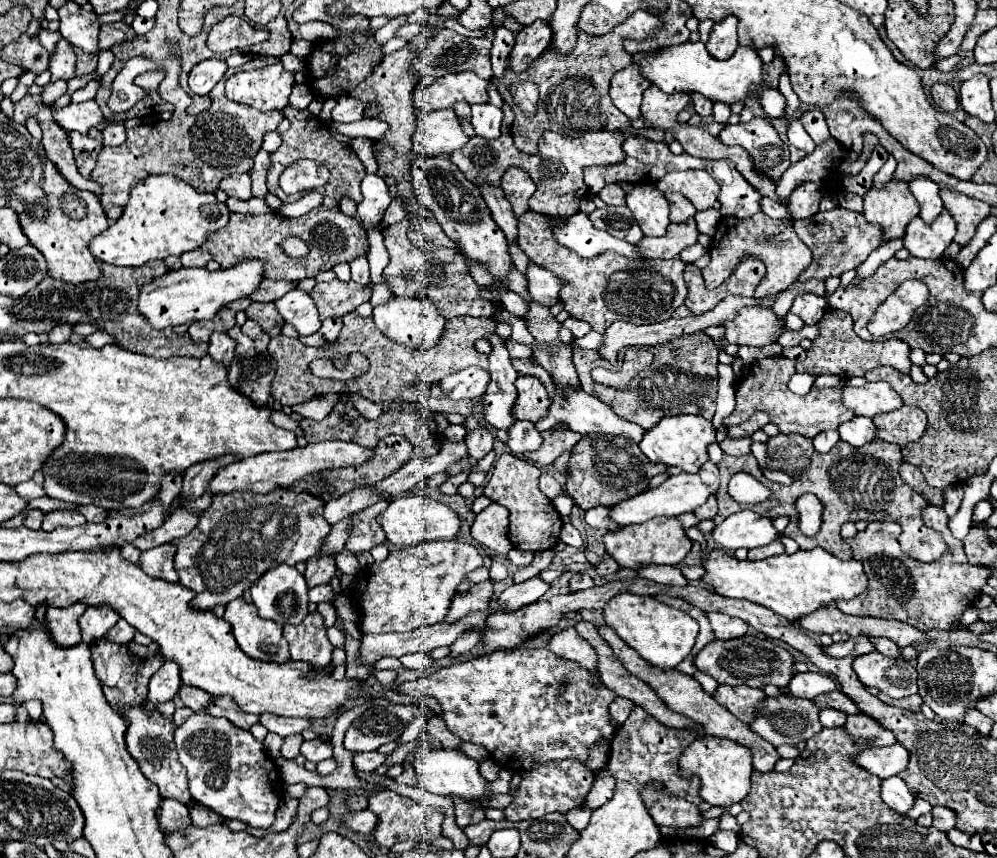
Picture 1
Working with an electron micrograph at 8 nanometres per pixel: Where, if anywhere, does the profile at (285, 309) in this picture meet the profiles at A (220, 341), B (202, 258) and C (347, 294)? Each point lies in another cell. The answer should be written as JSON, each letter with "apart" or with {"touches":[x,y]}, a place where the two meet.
{"A":"apart","B":"apart","C":{"touches":[315,306]}}

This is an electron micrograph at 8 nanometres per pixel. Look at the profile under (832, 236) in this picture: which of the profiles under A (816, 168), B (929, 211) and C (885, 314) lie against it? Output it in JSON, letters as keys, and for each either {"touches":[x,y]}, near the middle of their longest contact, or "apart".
{"A":"apart","B":"apart","C":"apart"}

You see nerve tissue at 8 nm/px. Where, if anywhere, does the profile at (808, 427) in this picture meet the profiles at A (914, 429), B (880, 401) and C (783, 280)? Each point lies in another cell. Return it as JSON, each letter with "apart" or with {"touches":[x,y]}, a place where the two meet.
{"A":"apart","B":{"touches":[844,404]},"C":"apart"}

